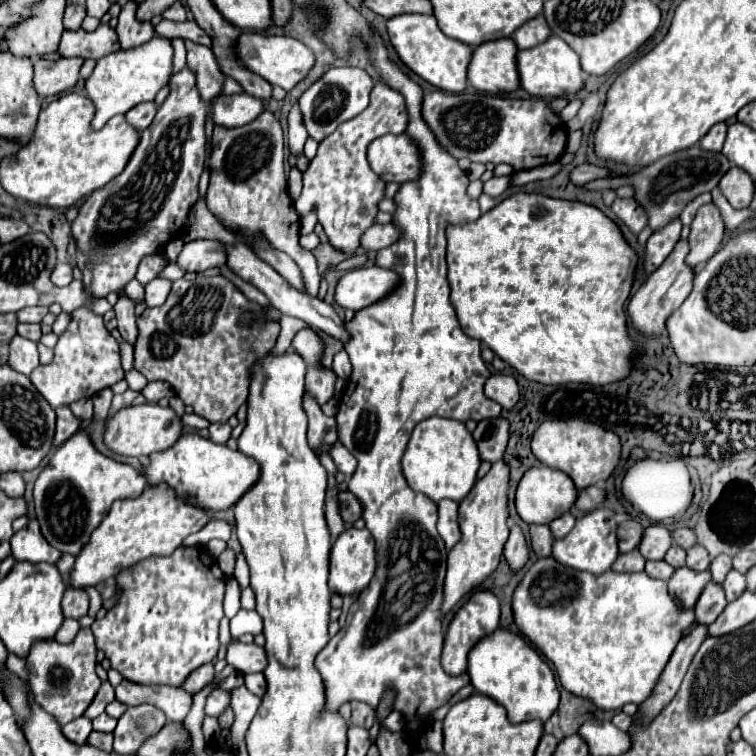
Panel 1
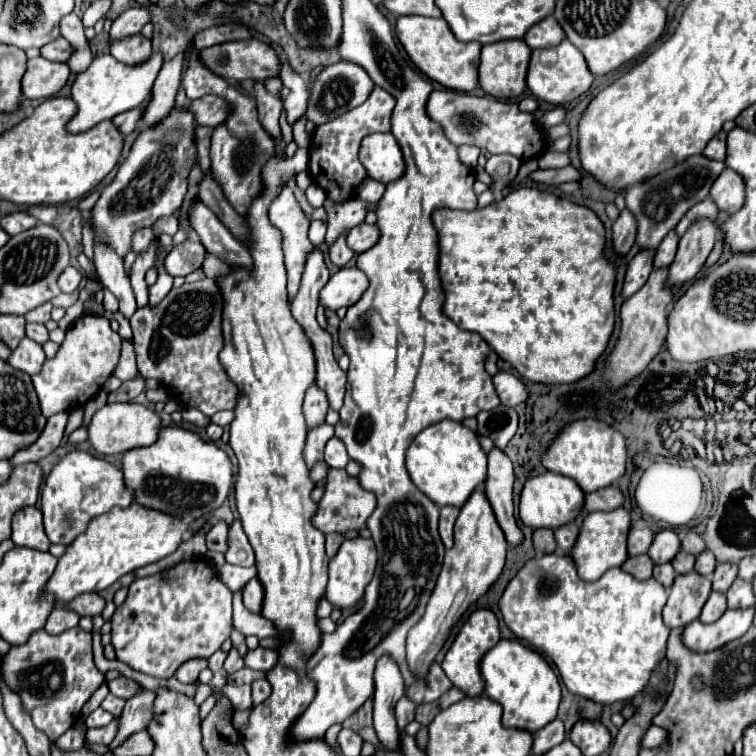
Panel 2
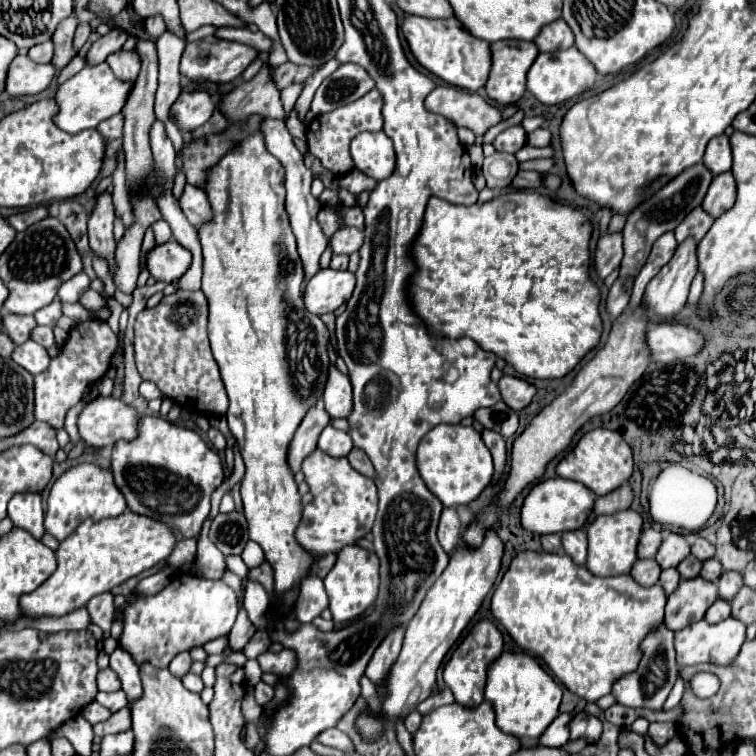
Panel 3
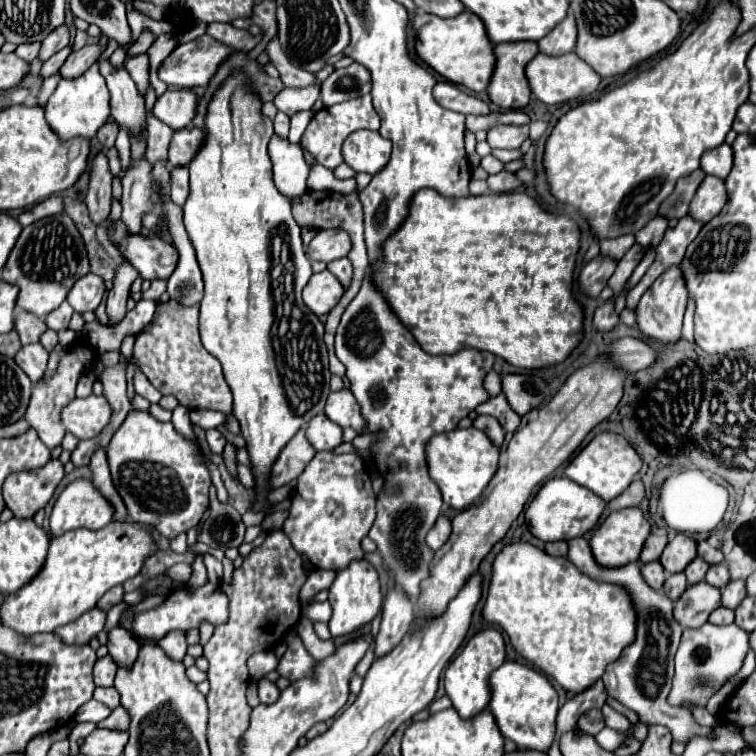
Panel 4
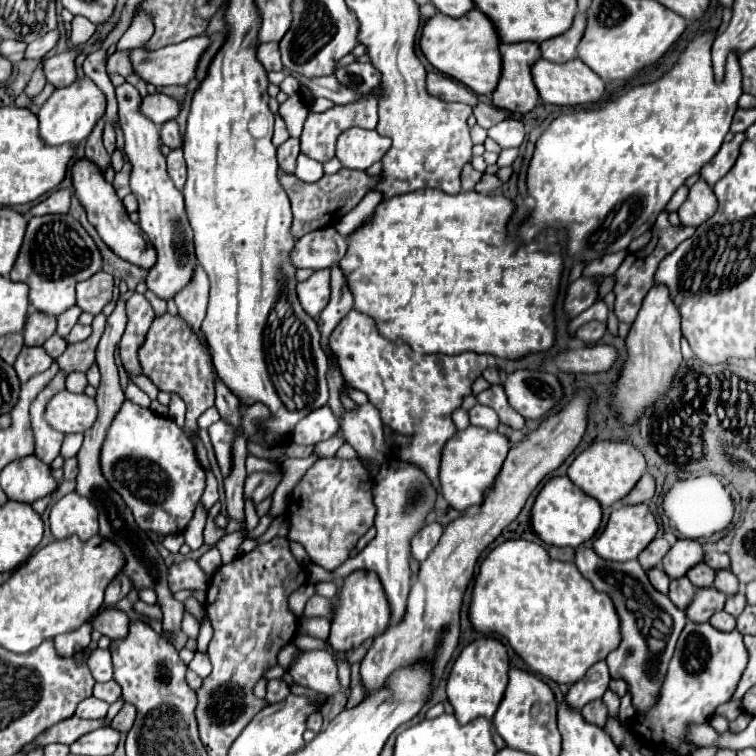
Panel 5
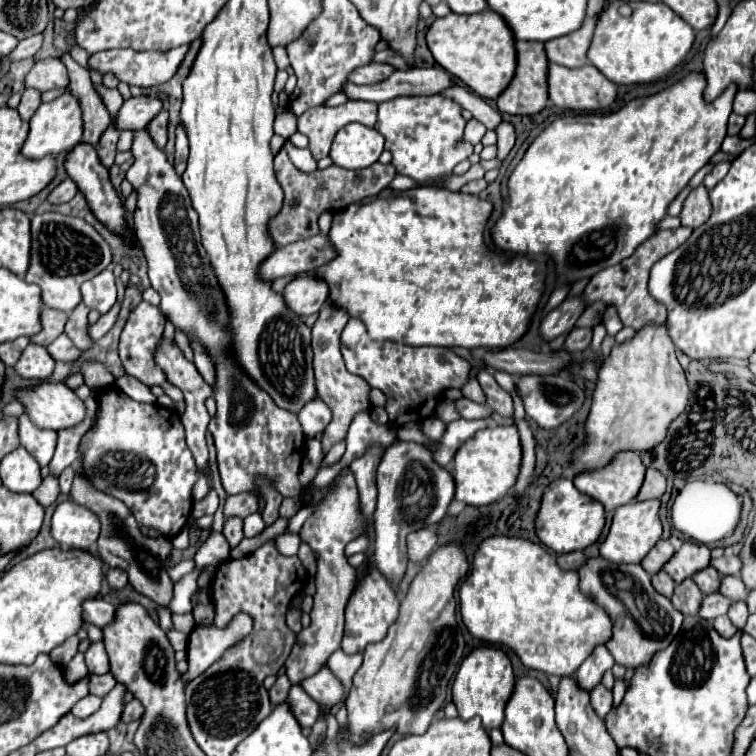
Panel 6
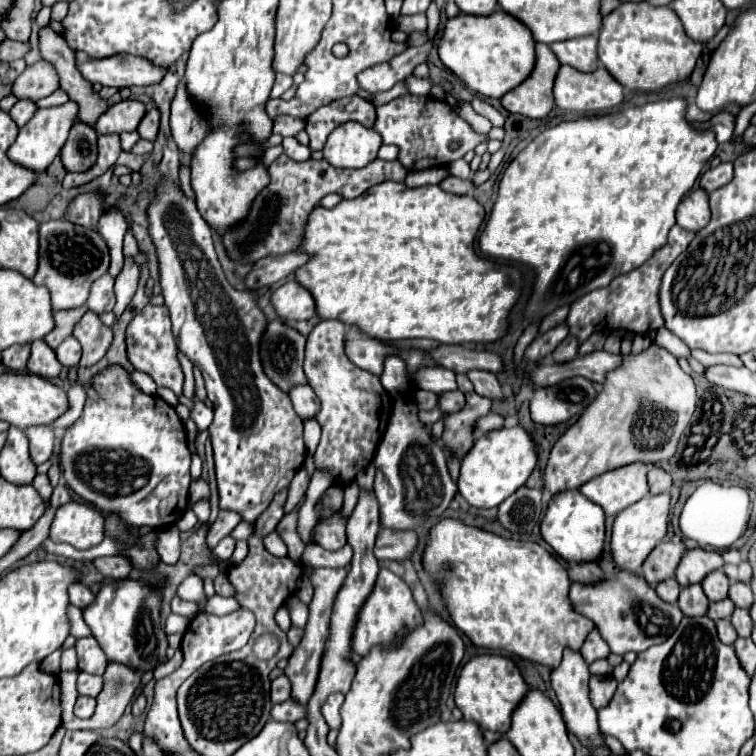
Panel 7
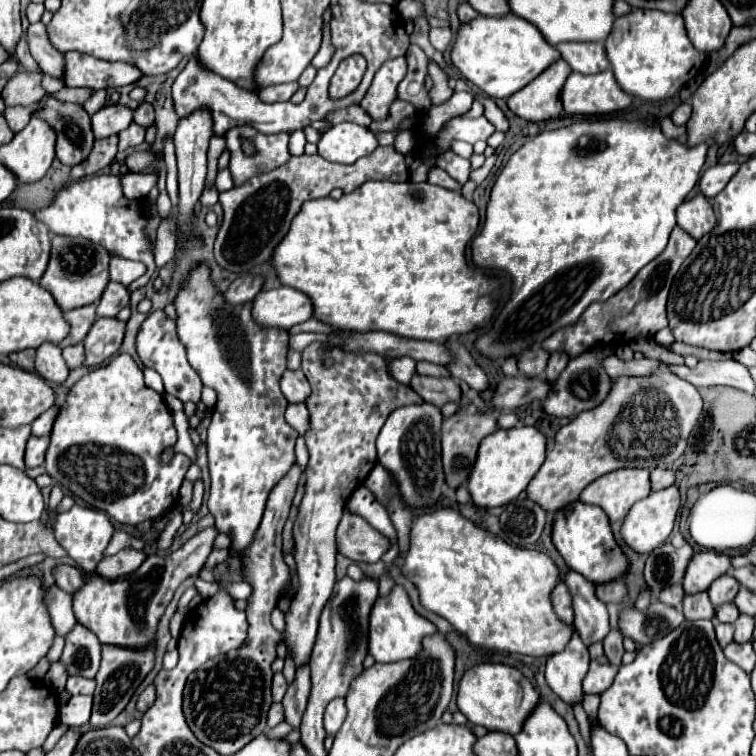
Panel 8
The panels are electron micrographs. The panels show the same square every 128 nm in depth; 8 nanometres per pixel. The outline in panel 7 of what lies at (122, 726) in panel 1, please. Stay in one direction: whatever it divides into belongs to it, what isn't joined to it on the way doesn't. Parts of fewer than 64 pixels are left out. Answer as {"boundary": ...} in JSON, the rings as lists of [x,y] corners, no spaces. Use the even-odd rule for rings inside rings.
{"boundary":[[[74,582],[68,588],[68,598],[70,598],[70,604],[74,604],[78,608],[86,608],[94,600],[94,594],[82,582]]]}

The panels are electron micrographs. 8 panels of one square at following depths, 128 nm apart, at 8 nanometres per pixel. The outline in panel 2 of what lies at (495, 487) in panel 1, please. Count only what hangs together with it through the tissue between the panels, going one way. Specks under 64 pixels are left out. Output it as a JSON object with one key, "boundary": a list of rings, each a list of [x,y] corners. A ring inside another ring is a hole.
{"boundary":[[[476,490],[468,502],[460,508],[460,516],[454,526],[454,546],[446,552],[442,572],[434,586],[434,592],[428,600],[428,606],[418,620],[418,624],[408,632],[406,638],[406,662],[414,676],[424,678],[430,672],[432,662],[436,660],[438,652],[446,644],[452,628],[458,624],[462,614],[482,598],[488,588],[496,582],[504,568],[506,558],[506,538],[500,532],[500,526],[494,518],[494,512],[484,496],[484,492]]]}

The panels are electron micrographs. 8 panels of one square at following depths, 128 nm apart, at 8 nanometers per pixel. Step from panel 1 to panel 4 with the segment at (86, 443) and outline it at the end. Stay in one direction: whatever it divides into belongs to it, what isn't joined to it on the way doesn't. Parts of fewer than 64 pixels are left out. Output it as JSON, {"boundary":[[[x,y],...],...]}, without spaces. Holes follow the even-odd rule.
{"boundary":[[[74,480],[68,484],[50,514],[50,532],[60,536],[74,528],[100,530],[112,520],[112,506],[92,486],[90,480]]]}

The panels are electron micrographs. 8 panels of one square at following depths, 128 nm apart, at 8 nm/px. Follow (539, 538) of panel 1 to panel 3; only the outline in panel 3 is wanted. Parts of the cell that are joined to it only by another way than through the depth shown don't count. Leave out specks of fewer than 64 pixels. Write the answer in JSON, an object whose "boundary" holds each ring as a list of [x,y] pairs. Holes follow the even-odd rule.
{"boundary":[[[548,534],[548,536],[542,536],[540,540],[542,540],[544,552],[562,552],[562,544],[560,544],[558,534]]]}

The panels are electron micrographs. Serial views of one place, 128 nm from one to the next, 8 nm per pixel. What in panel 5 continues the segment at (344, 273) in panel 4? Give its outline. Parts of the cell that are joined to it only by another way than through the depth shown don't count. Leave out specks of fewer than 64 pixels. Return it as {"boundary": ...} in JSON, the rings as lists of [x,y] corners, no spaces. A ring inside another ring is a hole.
{"boundary":[[[332,266],[332,298],[328,302],[328,306],[322,310],[320,318],[318,318],[318,328],[320,328],[320,344],[328,356],[328,368],[336,366],[336,354],[330,350],[330,334],[334,332],[334,328],[340,324],[340,320],[348,314],[348,310],[352,308],[352,294],[346,286],[346,278],[342,276],[338,266]]]}

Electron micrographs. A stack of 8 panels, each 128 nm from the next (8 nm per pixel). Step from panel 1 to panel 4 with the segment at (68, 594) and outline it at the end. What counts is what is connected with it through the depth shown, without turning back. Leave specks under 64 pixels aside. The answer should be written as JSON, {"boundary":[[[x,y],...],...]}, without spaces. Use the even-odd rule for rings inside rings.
{"boundary":[[[116,586],[116,588],[110,588],[102,598],[100,598],[100,604],[98,604],[98,608],[102,608],[102,610],[110,610],[112,606],[116,606],[116,604],[120,604],[122,602],[122,598],[124,598],[124,586]]]}

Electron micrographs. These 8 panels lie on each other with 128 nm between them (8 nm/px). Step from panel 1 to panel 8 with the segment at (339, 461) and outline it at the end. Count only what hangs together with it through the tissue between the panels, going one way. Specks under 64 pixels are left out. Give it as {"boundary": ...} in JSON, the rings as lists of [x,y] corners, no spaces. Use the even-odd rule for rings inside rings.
{"boundary":[[[286,370],[280,378],[280,386],[288,402],[304,402],[310,394],[310,384],[302,370]]]}

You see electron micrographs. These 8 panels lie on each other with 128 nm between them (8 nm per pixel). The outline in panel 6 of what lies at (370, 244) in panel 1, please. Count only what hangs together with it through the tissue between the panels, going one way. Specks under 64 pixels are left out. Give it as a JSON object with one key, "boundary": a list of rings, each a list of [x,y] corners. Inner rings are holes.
{"boundary":[[[312,236],[294,244],[288,244],[284,248],[274,250],[258,270],[262,270],[264,280],[276,280],[280,276],[296,276],[316,270],[318,266],[332,260],[336,254],[328,242],[326,236]],[[326,240],[326,248],[324,248]]]}

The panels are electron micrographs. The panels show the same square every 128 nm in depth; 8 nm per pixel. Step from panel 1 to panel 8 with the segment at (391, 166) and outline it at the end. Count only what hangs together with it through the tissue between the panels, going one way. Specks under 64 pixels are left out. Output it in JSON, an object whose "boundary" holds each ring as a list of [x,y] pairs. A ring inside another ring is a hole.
{"boundary":[[[340,122],[322,134],[318,154],[328,162],[354,164],[358,158],[368,156],[378,146],[376,136],[354,122]]]}

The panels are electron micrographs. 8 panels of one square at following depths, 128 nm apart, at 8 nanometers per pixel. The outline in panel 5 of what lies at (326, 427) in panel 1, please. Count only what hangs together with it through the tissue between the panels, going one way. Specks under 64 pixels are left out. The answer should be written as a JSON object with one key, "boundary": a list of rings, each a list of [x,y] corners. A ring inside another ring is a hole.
{"boundary":[[[336,456],[316,460],[292,492],[288,508],[288,540],[300,542],[314,564],[324,570],[336,570],[348,560],[360,536],[372,528],[374,516],[372,478],[368,478],[360,460],[340,460]]]}

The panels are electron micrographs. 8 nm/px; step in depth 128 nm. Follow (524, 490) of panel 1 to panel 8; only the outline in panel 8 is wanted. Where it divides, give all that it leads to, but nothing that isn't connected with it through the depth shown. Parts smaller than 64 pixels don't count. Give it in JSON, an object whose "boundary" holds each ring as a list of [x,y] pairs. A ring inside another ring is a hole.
{"boundary":[[[582,502],[568,504],[554,516],[552,540],[562,558],[566,560],[566,564],[572,570],[580,572],[592,584],[608,584],[612,580],[622,580],[628,574],[630,560],[618,546],[608,516],[604,514],[602,508],[588,506]]]}

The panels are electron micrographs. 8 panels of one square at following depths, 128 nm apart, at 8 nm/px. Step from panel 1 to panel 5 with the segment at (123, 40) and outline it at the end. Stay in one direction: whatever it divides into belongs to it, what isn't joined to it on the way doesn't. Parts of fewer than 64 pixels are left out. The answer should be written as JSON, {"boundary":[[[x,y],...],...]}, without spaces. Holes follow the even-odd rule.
{"boundary":[[[126,82],[116,88],[116,98],[118,98],[120,124],[126,138],[124,150],[126,150],[128,162],[132,164],[130,188],[138,200],[138,216],[140,216],[138,224],[142,232],[148,236],[148,240],[154,244],[154,250],[158,254],[156,264],[148,270],[146,286],[158,298],[172,300],[180,290],[184,290],[190,284],[194,270],[198,266],[194,244],[192,244],[192,228],[188,224],[188,214],[184,212],[184,196],[168,176],[166,156],[160,150],[158,126],[138,112],[138,106],[142,100],[138,90]]]}

